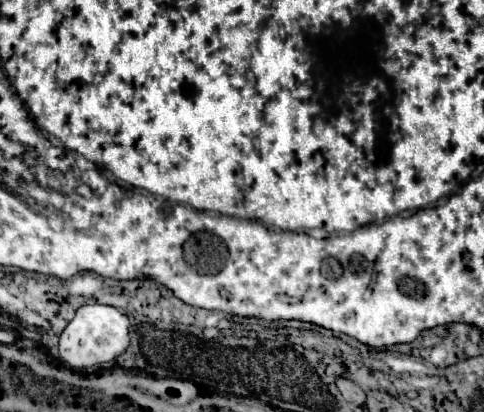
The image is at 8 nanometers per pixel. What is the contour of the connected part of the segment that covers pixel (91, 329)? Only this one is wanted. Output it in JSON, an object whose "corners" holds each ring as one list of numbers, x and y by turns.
{"corners":[[107,304,81,306,75,318,65,326,65,330,59,336,59,356,73,370,83,370,111,362,129,348,129,326,131,326,129,316,115,306]]}

